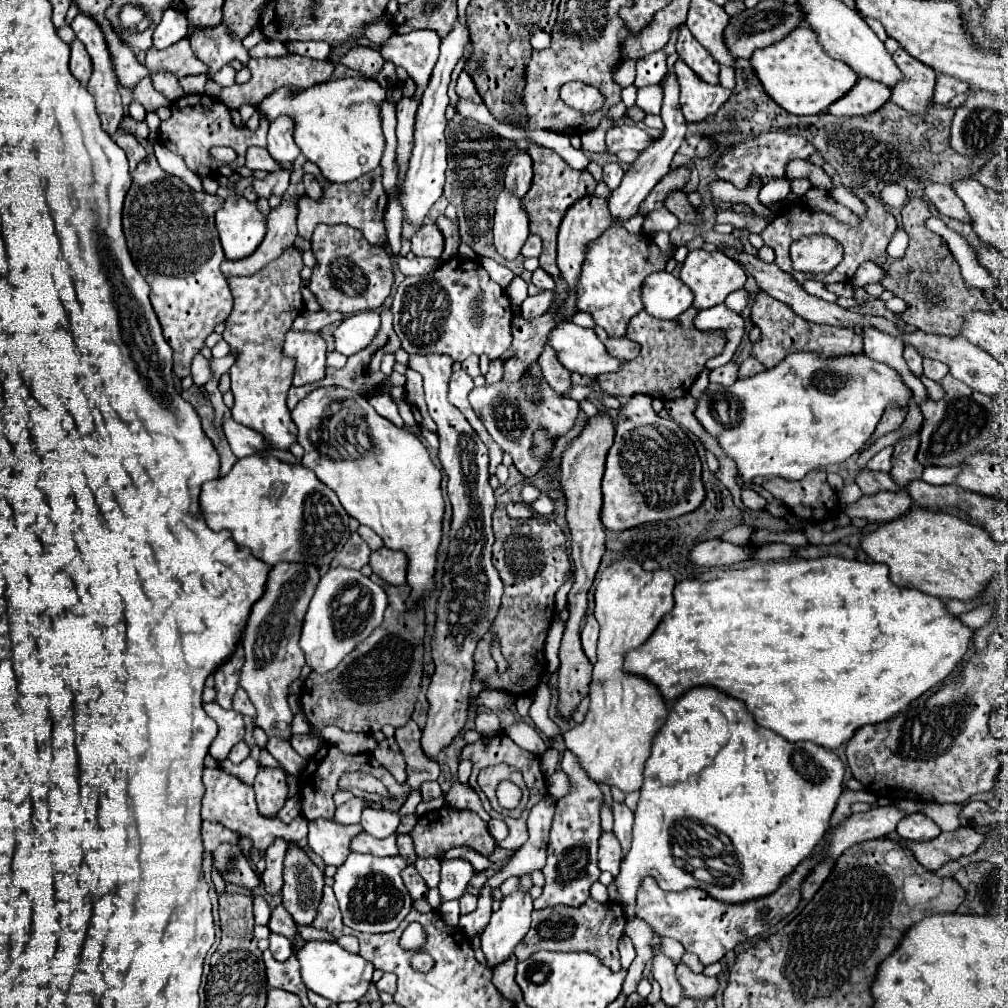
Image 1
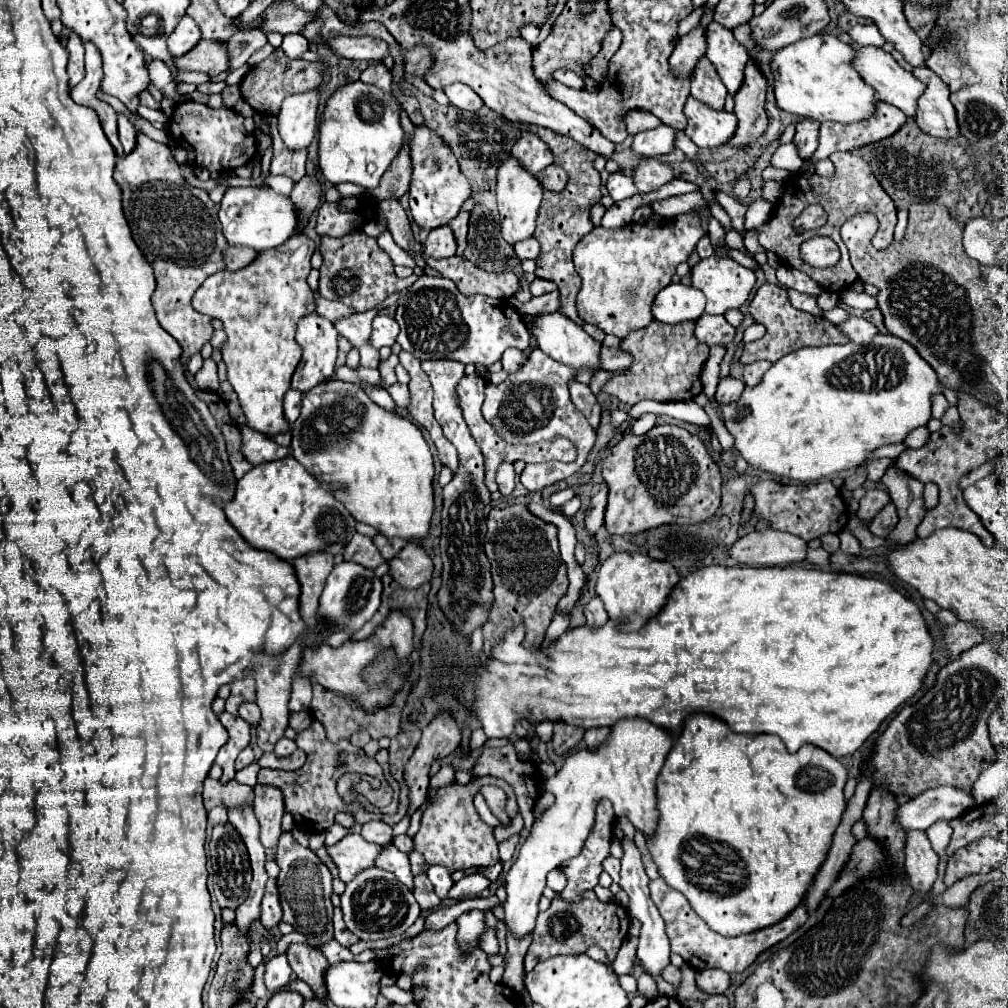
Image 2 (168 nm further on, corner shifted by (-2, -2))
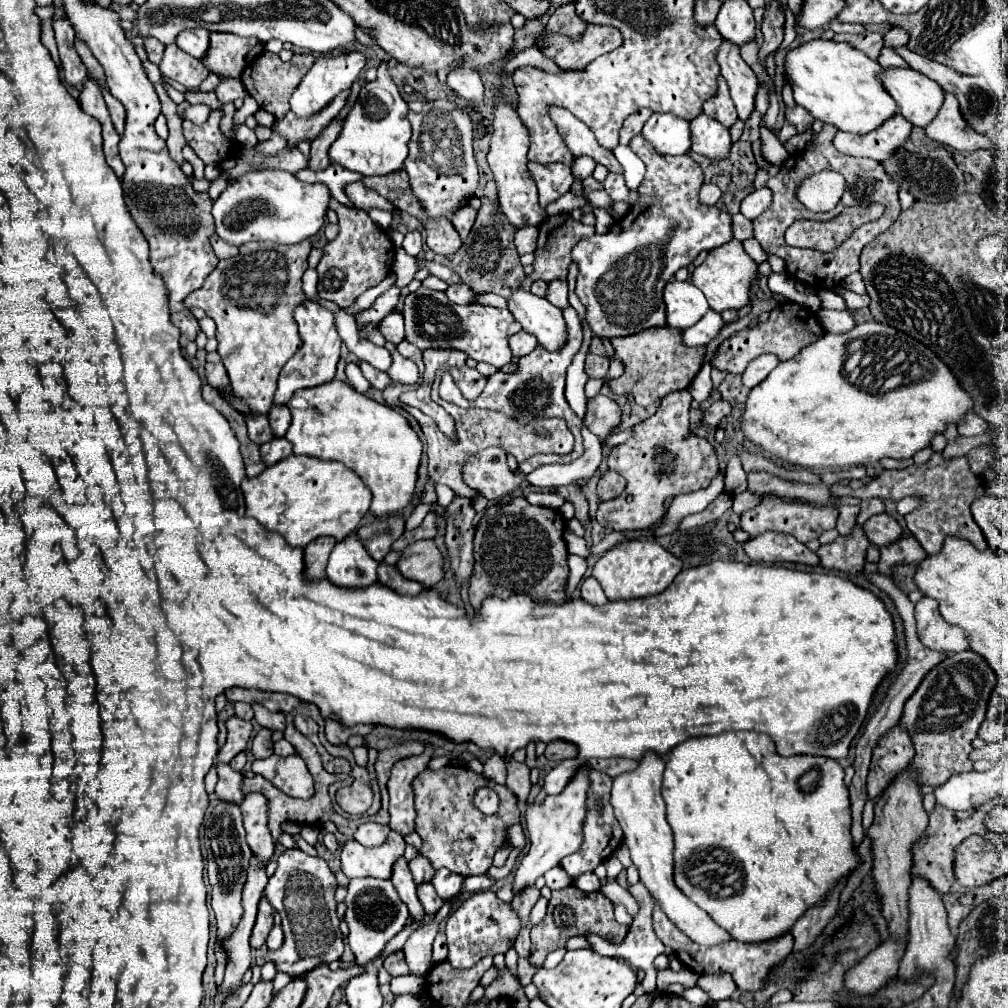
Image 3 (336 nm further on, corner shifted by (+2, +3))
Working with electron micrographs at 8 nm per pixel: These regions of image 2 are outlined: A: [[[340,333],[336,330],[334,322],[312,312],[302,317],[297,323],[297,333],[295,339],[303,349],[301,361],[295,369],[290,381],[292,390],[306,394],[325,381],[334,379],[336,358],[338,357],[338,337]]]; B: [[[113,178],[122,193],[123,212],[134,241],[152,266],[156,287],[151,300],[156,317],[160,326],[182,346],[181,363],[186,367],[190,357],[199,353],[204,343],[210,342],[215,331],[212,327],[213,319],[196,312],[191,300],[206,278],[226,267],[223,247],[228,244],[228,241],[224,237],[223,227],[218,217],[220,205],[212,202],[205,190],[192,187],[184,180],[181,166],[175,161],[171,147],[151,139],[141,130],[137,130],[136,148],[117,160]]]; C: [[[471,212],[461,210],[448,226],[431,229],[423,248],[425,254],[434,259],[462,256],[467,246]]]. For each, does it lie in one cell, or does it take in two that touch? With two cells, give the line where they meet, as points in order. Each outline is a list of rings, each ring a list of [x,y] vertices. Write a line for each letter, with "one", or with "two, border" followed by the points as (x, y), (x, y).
A: one
B: one
C: two, border (448, 226), (451, 228), (455, 238), (456, 255)

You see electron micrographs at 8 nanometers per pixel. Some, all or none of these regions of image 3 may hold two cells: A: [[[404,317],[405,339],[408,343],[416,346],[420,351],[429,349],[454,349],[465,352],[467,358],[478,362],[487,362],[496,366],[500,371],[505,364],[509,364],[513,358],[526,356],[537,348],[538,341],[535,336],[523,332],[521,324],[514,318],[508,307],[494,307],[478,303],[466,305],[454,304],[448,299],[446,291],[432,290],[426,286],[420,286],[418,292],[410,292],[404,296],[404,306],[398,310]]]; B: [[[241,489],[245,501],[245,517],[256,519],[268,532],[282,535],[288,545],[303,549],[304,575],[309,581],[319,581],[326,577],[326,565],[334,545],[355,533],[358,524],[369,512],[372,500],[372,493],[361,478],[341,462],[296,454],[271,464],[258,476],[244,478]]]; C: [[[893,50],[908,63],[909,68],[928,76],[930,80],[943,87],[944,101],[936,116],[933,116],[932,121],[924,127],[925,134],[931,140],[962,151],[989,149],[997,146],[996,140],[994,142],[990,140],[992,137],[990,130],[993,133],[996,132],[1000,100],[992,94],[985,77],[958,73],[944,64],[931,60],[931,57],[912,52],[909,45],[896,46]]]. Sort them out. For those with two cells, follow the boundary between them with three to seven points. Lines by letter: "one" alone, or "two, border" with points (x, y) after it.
A: two, border (522, 332), (516, 332), (508, 339), (509, 350), (513, 357)
B: two, border (337, 540), (329, 535), (315, 537), (302, 548)
C: two, border (943, 91), (949, 91), (955, 98), (962, 118), (973, 129), (989, 135)

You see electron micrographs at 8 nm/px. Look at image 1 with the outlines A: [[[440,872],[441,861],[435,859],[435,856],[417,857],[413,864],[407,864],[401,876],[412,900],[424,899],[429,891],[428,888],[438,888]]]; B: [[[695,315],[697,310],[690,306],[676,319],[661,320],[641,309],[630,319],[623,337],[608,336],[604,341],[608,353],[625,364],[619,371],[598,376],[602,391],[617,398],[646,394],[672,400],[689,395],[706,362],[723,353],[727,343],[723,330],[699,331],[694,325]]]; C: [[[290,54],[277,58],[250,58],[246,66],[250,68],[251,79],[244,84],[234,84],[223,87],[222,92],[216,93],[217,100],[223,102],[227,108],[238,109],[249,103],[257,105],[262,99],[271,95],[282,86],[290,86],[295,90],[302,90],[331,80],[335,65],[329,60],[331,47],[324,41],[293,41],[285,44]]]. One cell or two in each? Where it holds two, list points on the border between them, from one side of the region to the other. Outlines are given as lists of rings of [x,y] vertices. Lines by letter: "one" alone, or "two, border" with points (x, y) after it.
A: two, border (413, 864), (419, 876), (427, 888)
B: two, border (624, 334), (640, 347), (637, 355), (625, 362)
C: two, border (290, 53), (297, 53), (318, 60), (328, 60)

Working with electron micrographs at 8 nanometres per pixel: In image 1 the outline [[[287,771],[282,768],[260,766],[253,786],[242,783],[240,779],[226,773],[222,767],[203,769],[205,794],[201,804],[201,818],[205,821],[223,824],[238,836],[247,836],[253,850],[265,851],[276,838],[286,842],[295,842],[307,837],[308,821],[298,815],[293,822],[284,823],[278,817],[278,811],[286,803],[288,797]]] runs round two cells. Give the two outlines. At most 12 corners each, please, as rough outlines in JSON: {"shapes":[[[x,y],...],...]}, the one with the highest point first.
{"shapes":[[[205,767],[201,818],[265,851],[307,837],[309,819],[259,814],[253,786]],[[260,766],[259,814],[273,818],[288,797],[287,771]]]}

